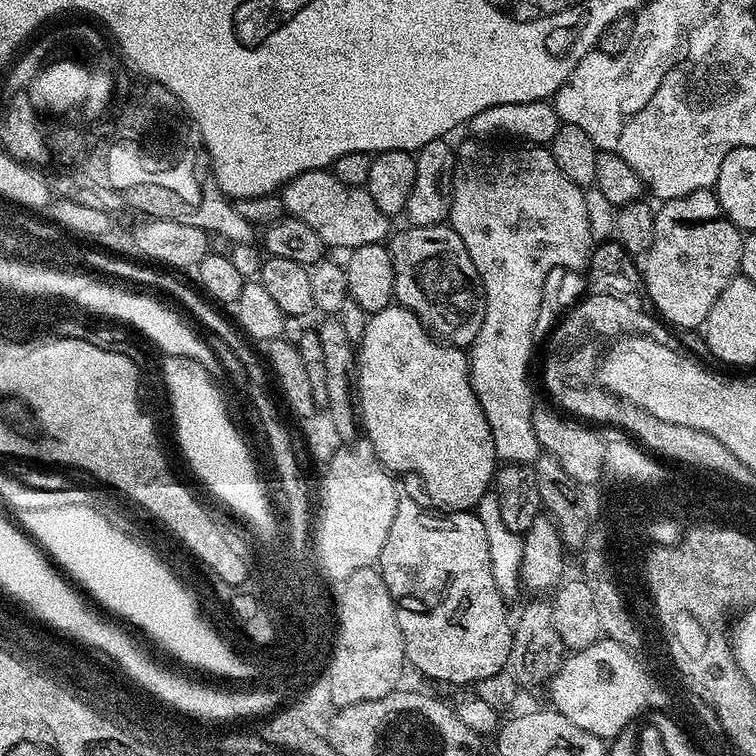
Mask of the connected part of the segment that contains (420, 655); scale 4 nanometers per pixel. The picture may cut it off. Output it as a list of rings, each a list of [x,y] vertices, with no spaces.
[[[407,494],[401,495],[398,502],[398,510],[394,514],[394,523],[390,525],[390,534],[386,534],[386,546],[382,546],[382,554],[378,561],[380,577],[386,582],[386,586],[392,595],[392,601],[396,603],[398,614],[398,626],[402,630],[404,639],[404,655],[407,663],[412,664],[424,676],[432,680],[441,680],[444,684],[469,684],[475,686],[480,680],[490,678],[494,674],[505,671],[509,667],[508,659],[512,649],[513,625],[508,624],[508,608],[506,598],[501,595],[498,586],[494,582],[494,574],[490,570],[490,542],[486,538],[486,526],[482,526],[479,515],[475,511],[465,510],[463,512],[445,511],[437,514],[435,511],[427,512],[420,508],[416,500],[411,500]]]

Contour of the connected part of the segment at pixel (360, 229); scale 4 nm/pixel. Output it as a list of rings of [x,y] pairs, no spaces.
[[[317,170],[295,176],[282,189],[284,211],[293,220],[306,222],[329,249],[351,250],[387,241],[390,217],[370,198],[367,187],[346,186],[331,171]]]

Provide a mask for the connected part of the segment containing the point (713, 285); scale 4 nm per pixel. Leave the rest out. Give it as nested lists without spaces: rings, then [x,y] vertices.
[[[715,191],[685,192],[682,198],[665,200],[659,207],[655,209],[654,242],[650,242],[650,250],[642,258],[642,288],[648,291],[653,306],[661,313],[656,312],[673,329],[696,330],[710,314],[710,306],[718,302],[718,294],[722,294],[722,290],[737,279],[744,236],[741,229],[736,228],[734,222],[724,215]]]

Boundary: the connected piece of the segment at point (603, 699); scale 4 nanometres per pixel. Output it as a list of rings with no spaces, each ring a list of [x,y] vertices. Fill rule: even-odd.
[[[599,638],[585,649],[573,651],[565,659],[547,684],[546,693],[552,699],[551,707],[570,718],[574,726],[582,726],[582,730],[601,738],[611,738],[633,723],[628,716],[630,688],[644,688],[640,666],[630,662],[626,652],[617,648],[614,641]]]

